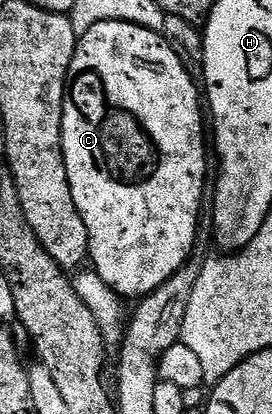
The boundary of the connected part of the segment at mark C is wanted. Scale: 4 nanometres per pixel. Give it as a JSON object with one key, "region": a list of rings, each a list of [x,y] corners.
{"region":[[[109,20],[78,38],[65,82],[61,148],[75,209],[87,225],[88,262],[118,297],[142,300],[189,260],[203,201],[205,139],[207,143],[198,80],[183,69],[183,61],[175,57],[164,35],[134,23]]]}

